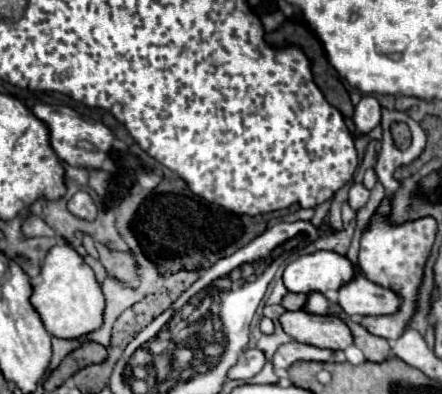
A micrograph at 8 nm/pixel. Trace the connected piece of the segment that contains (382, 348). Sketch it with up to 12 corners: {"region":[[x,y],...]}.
{"region":[[339,315],[351,329],[355,345],[367,361],[379,363],[389,355],[385,339],[371,335],[347,315]]}

